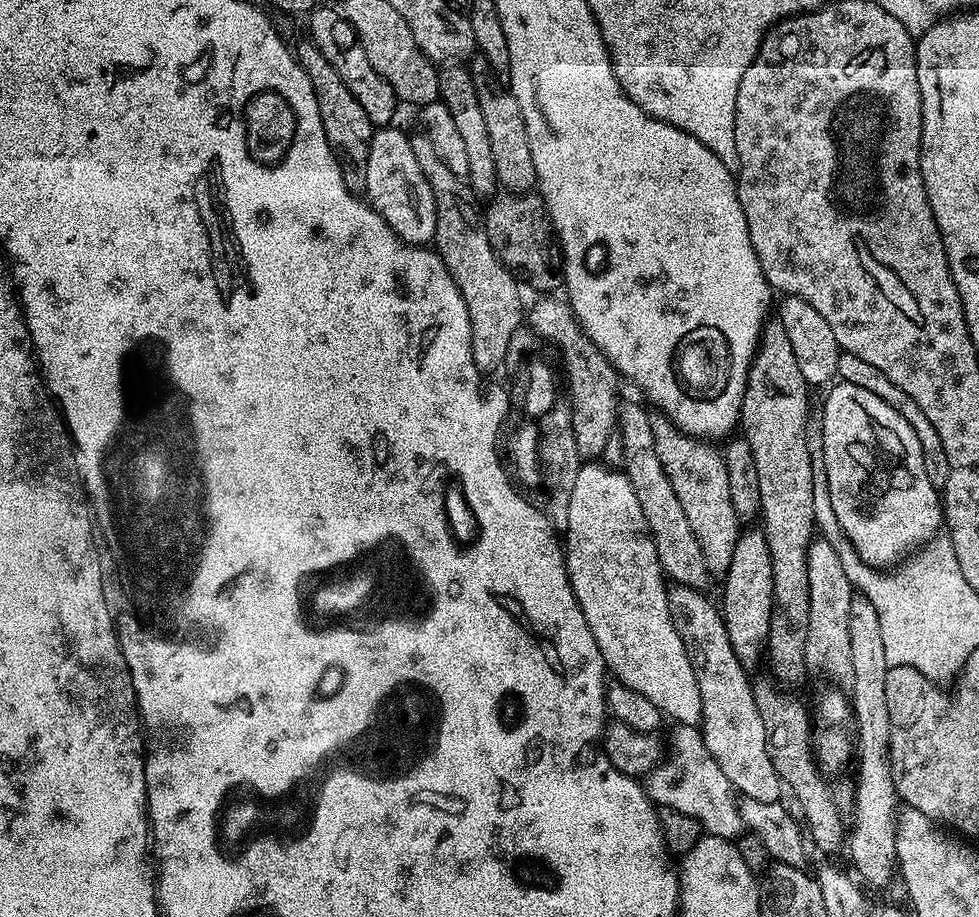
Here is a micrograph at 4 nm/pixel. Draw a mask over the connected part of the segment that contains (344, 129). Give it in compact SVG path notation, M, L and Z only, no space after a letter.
M304 38L300 45L295 45L294 55L302 70L306 70L306 78L310 78L310 86L314 86L314 98L318 102L322 130L326 130L326 138L342 170L342 178L351 192L363 193L366 186L366 162L370 158L368 144L372 141L374 125L370 122L370 118L366 118L366 110L362 110L358 98L354 98L346 82L342 82L338 70L334 70L334 66L326 62L326 54L322 54L322 50L318 50L318 46L314 46L311 39Z

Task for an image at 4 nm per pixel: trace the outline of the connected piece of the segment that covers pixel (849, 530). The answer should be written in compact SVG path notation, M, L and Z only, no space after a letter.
M836 382L827 389L828 397L824 400L824 413L820 416L818 429L821 434L822 452L825 454L825 468L822 471L829 483L830 501L834 510L835 527L844 531L844 536L856 547L856 552L872 568L876 570L888 570L897 562L903 561L905 557L916 551L917 548L928 543L933 536L937 535L942 528L942 496L932 485L930 478L926 478L926 462L922 462L922 446L918 443L918 434L914 434L914 426L894 410L878 394L870 394L870 390L862 390L862 386Z

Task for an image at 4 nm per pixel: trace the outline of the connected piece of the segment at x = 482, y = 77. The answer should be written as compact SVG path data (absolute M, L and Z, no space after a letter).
M476 54L471 57L470 71L474 90L478 90L478 107L482 110L482 119L486 122L486 131L490 134L490 150L494 154L496 183L504 192L530 192L537 187L534 170L534 154L530 154L530 138L526 134L526 122L522 110L501 77L497 76L492 64L486 58Z

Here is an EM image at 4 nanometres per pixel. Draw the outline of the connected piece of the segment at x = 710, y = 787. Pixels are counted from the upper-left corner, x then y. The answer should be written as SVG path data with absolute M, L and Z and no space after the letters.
M677 723L672 732L672 753L647 773L646 791L652 803L660 808L678 810L678 814L690 814L700 823L707 835L735 841L745 831L740 817L737 793L722 774L722 766L714 762L710 750L706 750L704 737L694 725Z

